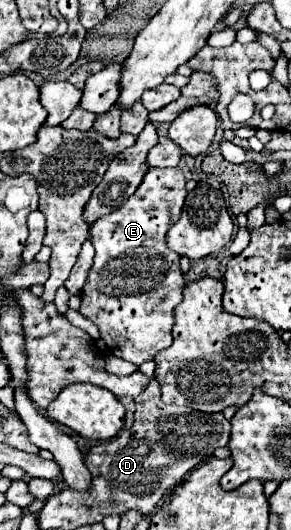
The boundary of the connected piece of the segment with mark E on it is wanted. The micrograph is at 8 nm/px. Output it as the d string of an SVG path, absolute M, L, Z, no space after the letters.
M149 168L137 192L119 210L101 216L89 230L95 258L81 292L79 312L97 324L101 338L111 354L137 366L145 360L153 360L157 352L173 342L173 308L181 300L185 278L179 268L179 254L167 246L167 230L179 220L185 196L187 188L181 168Z

